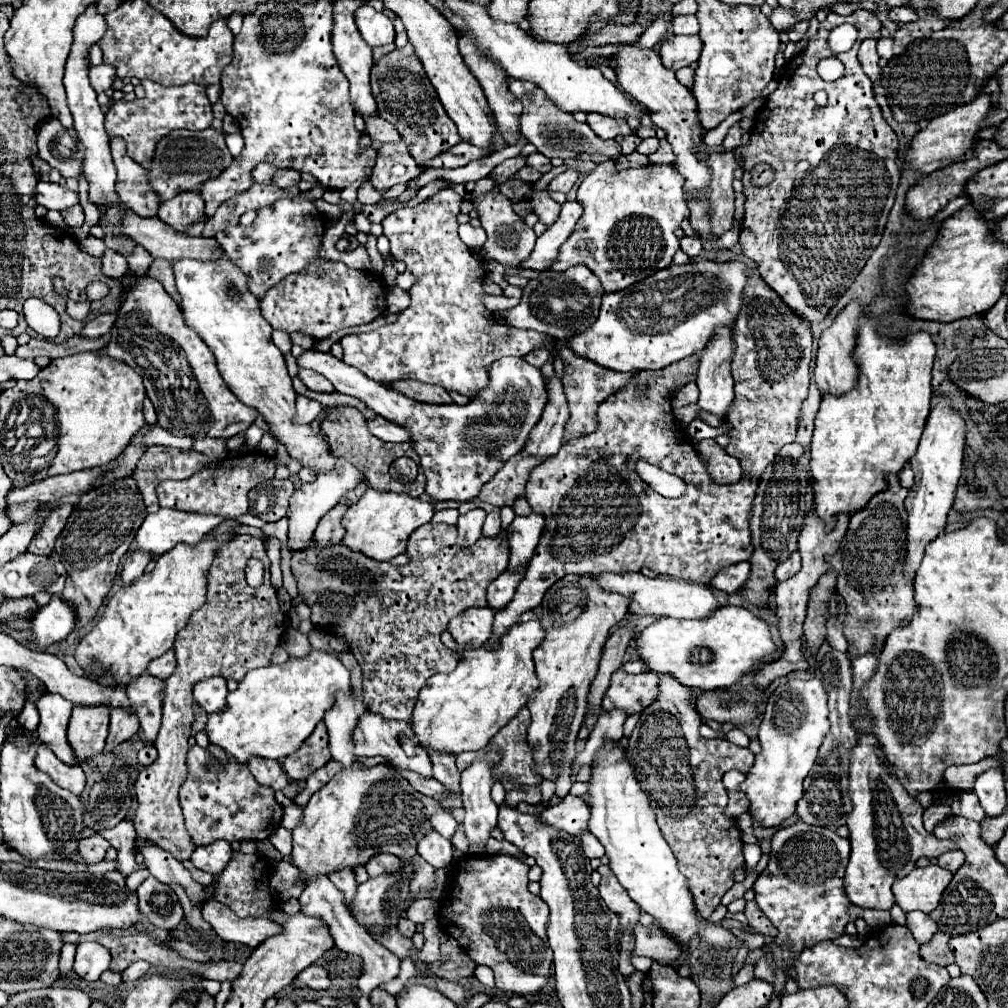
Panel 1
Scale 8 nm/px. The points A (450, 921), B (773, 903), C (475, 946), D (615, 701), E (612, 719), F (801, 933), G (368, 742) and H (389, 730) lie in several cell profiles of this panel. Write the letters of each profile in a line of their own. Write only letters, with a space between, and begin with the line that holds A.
A C
B F
D
E
G H

